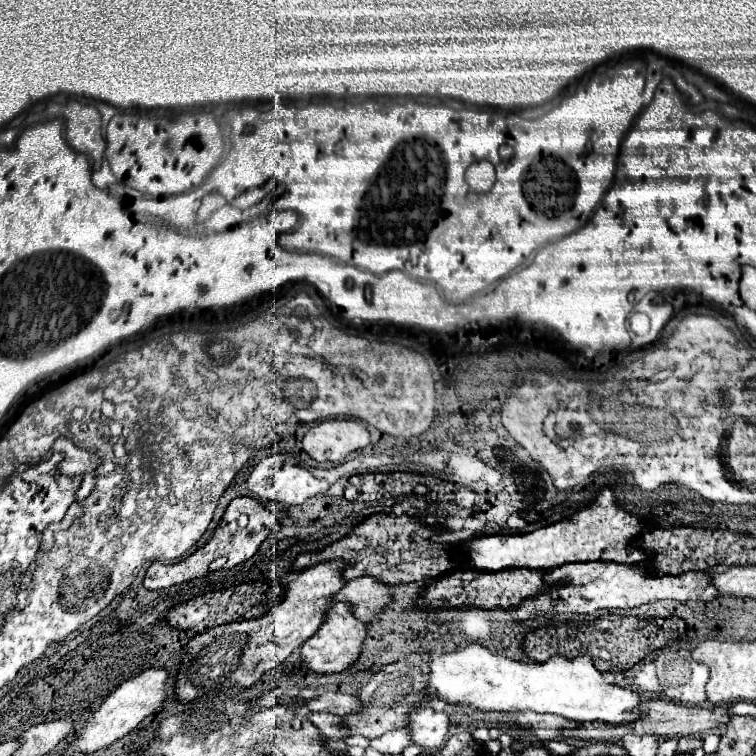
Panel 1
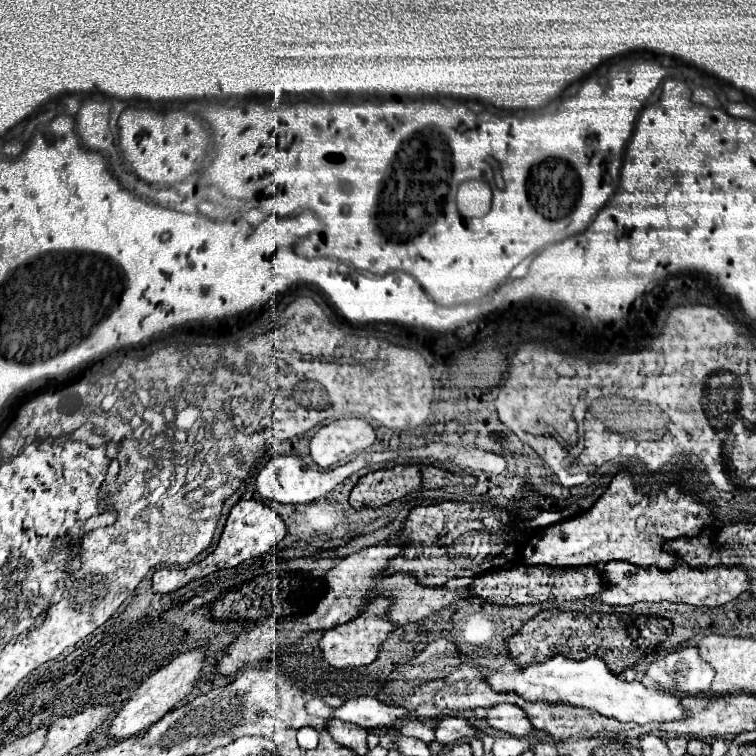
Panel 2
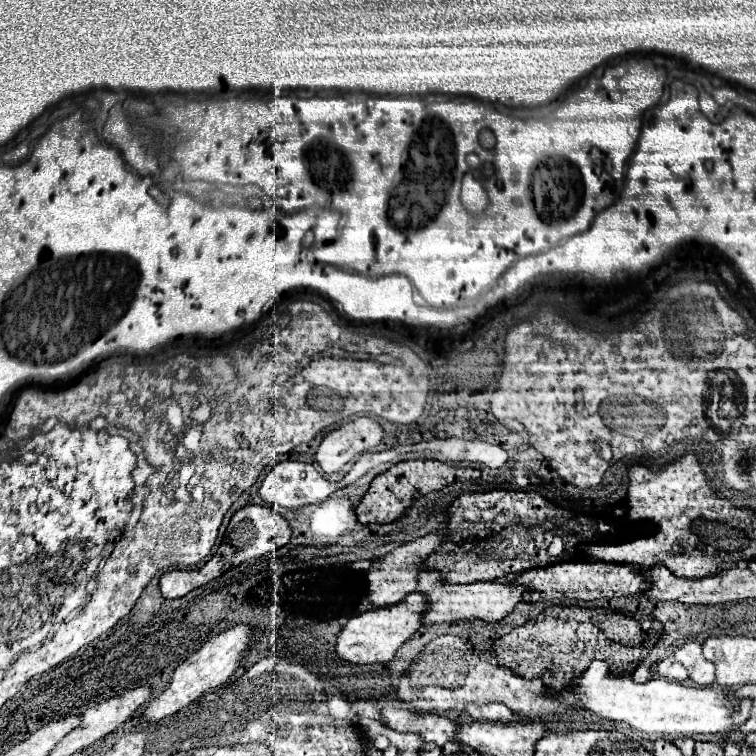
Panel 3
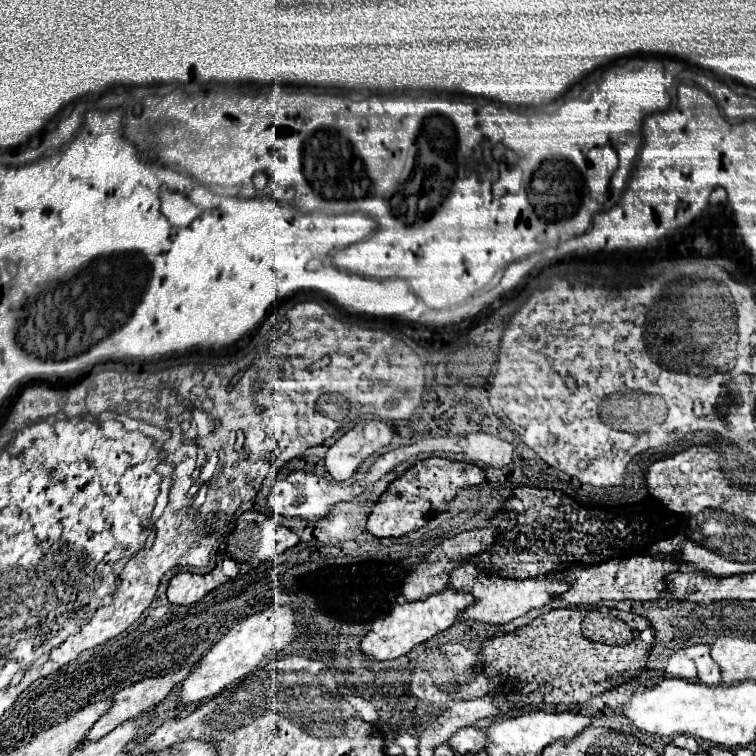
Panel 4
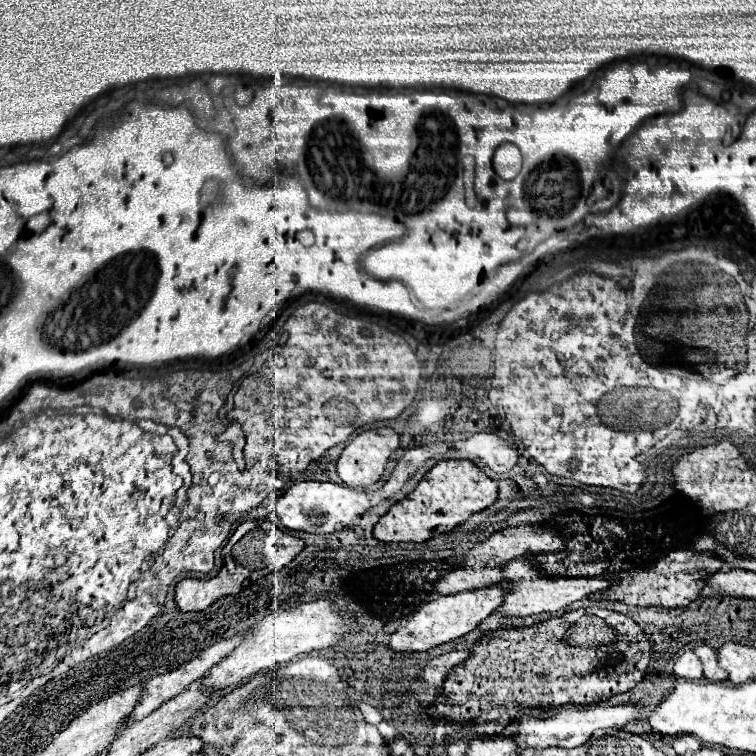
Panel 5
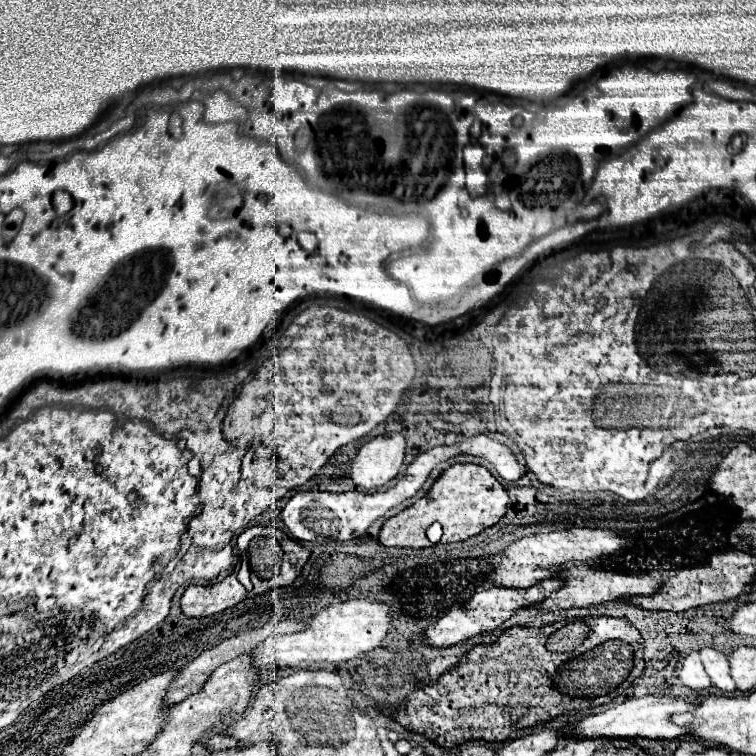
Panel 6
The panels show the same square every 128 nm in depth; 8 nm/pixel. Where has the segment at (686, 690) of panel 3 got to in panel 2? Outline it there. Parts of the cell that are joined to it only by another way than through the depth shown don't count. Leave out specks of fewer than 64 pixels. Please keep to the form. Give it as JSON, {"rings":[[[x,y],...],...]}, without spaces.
{"rings":[[[558,654],[542,664],[530,664],[526,668],[516,668],[512,672],[488,670],[486,682],[494,692],[514,692],[528,702],[550,702],[550,704],[562,702],[576,708],[588,708],[620,722],[648,724],[648,722],[670,722],[686,716],[686,710],[682,708],[678,696],[664,690],[646,688],[642,682],[618,680],[598,656],[588,656],[586,660],[570,660]]]}

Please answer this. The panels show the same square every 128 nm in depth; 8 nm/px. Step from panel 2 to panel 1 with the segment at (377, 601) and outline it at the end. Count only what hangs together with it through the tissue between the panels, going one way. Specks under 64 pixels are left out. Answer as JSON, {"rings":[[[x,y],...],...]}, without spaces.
{"rings":[[[336,602],[334,606],[328,608],[324,614],[324,622],[320,624],[320,632],[310,636],[302,646],[300,646],[300,658],[306,670],[318,672],[318,674],[330,674],[330,672],[342,672],[346,670],[352,662],[362,652],[362,640],[366,636],[366,626],[364,622],[356,620],[352,612],[348,610],[348,604]]]}

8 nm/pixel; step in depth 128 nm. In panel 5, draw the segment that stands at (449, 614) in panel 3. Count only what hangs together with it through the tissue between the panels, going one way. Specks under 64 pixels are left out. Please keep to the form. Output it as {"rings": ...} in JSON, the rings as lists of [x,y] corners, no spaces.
{"rings":[[[512,560],[512,564],[504,564],[500,568],[500,572],[504,574],[504,582],[510,584],[510,590],[504,594],[504,602],[496,608],[498,614],[502,616],[516,616],[516,618],[524,618],[524,616],[532,616],[532,614],[540,614],[540,612],[556,612],[576,600],[584,600],[586,596],[608,588],[610,580],[604,580],[604,576],[622,576],[626,572],[618,572],[618,574],[600,574],[600,576],[590,576],[590,578],[562,578],[562,576],[542,576],[532,562],[528,560]]]}

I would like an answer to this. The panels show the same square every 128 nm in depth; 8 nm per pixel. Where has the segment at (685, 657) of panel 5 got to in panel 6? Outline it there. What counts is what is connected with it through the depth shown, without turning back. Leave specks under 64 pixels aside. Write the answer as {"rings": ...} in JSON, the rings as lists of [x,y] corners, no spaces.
{"rings":[[[690,652],[684,662],[682,668],[678,670],[678,678],[684,682],[684,686],[692,688],[692,690],[706,690],[712,686],[702,662],[700,662],[700,654],[698,652]]]}

